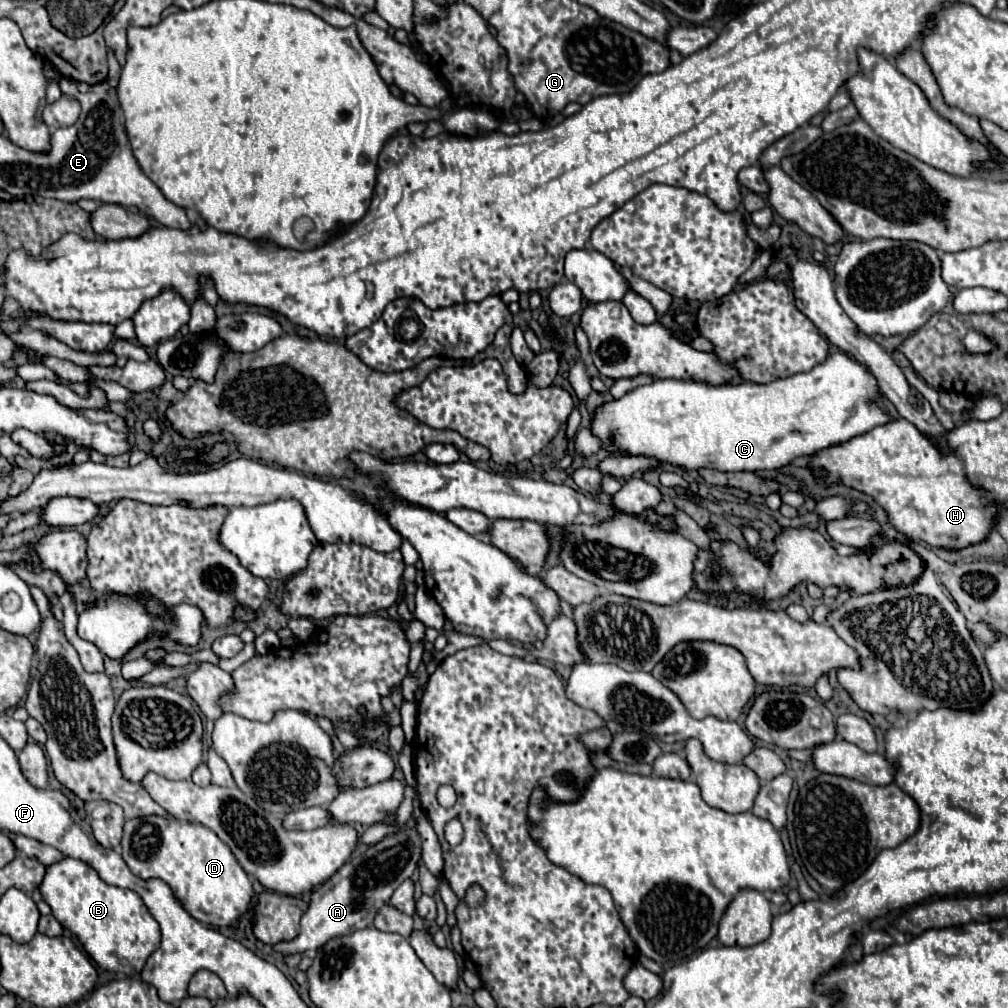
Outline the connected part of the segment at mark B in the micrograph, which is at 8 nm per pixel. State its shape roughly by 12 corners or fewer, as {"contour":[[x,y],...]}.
{"contour":[[88,862],[46,866],[40,894],[104,970],[136,976],[160,946],[132,890]]}

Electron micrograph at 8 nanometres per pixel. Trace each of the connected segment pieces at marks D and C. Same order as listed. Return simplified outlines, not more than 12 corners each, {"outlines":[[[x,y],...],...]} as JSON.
{"outlines":[[[142,816],[122,856],[202,924],[236,926],[252,882],[202,824]],[[844,352],[770,384],[664,378],[598,408],[606,450],[778,470],[892,420]]]}

